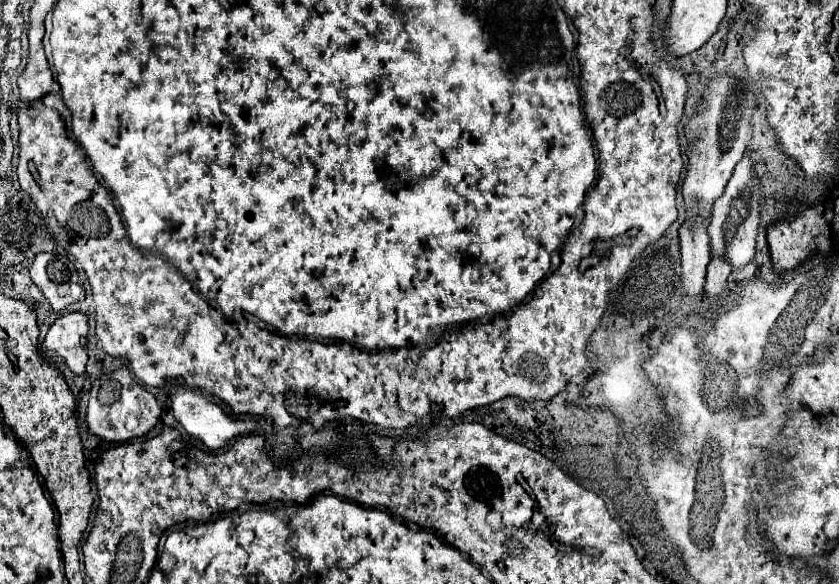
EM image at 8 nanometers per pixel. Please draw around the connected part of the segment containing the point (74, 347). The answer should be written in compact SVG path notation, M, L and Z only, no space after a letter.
M66 313L52 323L44 343L46 349L58 353L66 361L72 373L82 375L88 361L86 335L88 335L88 317L84 313Z

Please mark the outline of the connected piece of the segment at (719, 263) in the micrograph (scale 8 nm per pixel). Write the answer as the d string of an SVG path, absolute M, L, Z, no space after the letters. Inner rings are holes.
M712 255L712 261L708 263L708 275L706 275L706 285L704 285L704 291L708 297L712 299L718 299L718 295L724 293L724 285L726 285L726 279L728 275L732 273L732 265L726 257L718 257L718 255Z

